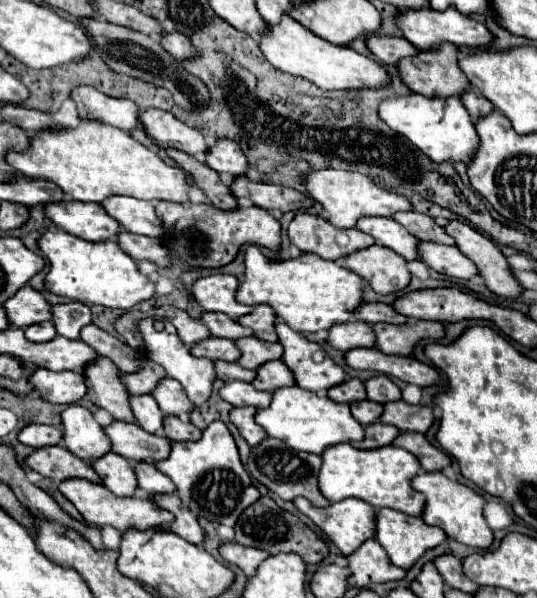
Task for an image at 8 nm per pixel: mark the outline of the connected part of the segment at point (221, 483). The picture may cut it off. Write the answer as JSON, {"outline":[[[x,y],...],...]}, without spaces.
{"outline":[[[212,422],[198,442],[172,442],[170,458],[156,462],[156,468],[178,486],[180,500],[186,506],[190,502],[190,510],[196,516],[216,524],[234,526],[238,516],[260,498],[260,492],[240,462],[236,442],[222,422]]]}

